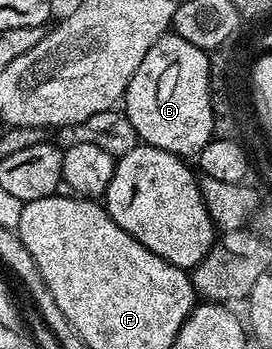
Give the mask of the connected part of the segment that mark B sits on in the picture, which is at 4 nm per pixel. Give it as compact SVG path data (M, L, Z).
M173 32L163 33L162 38L156 39L149 43L148 56L144 56L144 60L140 64L140 68L136 68L136 72L130 75L130 83L124 95L124 113L127 120L131 124L133 133L147 146L157 146L164 152L172 152L179 156L197 156L202 149L209 144L210 139L214 135L214 110L212 99L212 85L210 76L211 55L205 54L203 47L199 43L191 40L189 37L175 34Z

